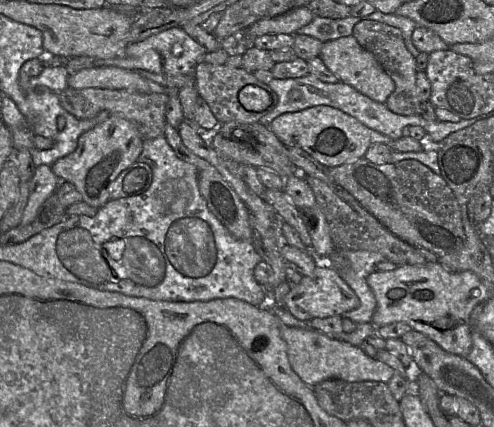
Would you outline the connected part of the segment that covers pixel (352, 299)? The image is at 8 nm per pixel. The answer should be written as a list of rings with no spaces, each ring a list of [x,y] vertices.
[[[316,257],[316,268],[310,275],[303,276],[301,281],[290,288],[284,297],[284,308],[294,317],[302,321],[310,321],[314,318],[326,318],[342,316],[359,306],[359,298],[349,285],[341,278],[336,269],[331,267],[323,259]]]

